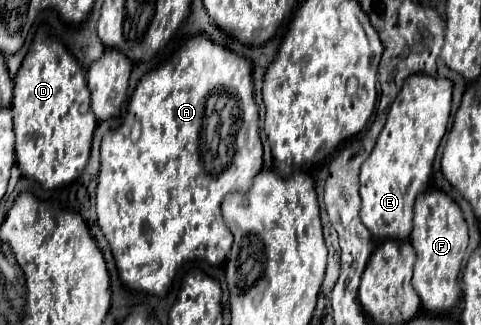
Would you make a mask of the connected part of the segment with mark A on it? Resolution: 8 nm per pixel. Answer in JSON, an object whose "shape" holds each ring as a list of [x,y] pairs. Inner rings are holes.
{"shape":[[[196,35],[196,37],[190,37],[168,63],[148,71],[140,79],[140,83],[138,83],[138,87],[136,87],[130,103],[128,103],[128,113],[124,117],[124,123],[118,129],[112,129],[104,135],[102,149],[100,149],[102,165],[100,165],[98,191],[96,191],[98,225],[100,225],[106,241],[112,247],[112,255],[116,259],[116,267],[118,267],[122,283],[128,285],[134,291],[142,291],[142,293],[150,293],[150,295],[166,295],[172,287],[172,281],[174,281],[178,269],[186,261],[200,259],[200,261],[208,261],[210,265],[222,265],[228,257],[230,247],[232,247],[232,233],[226,227],[226,223],[222,219],[222,211],[220,211],[222,199],[228,193],[234,193],[234,191],[246,193],[252,187],[254,177],[262,169],[262,151],[264,149],[262,149],[262,141],[260,141],[260,135],[258,135],[258,105],[254,101],[254,85],[252,85],[252,65],[250,65],[248,59],[220,47],[218,43],[210,41],[206,35]],[[136,121],[140,123],[142,133],[140,133],[140,139],[136,143],[132,143],[130,133],[132,133],[132,127],[134,127]]]}

